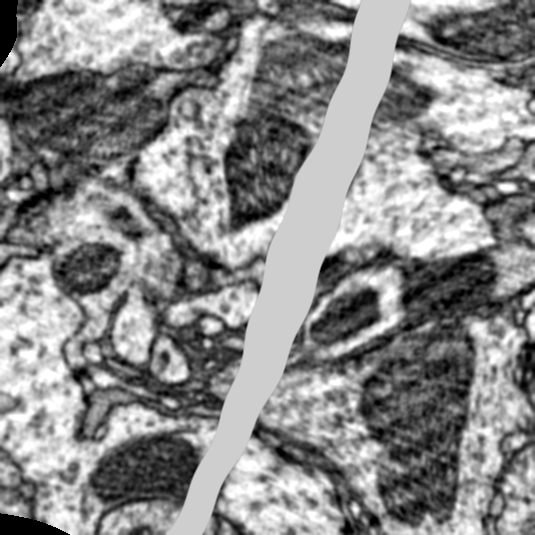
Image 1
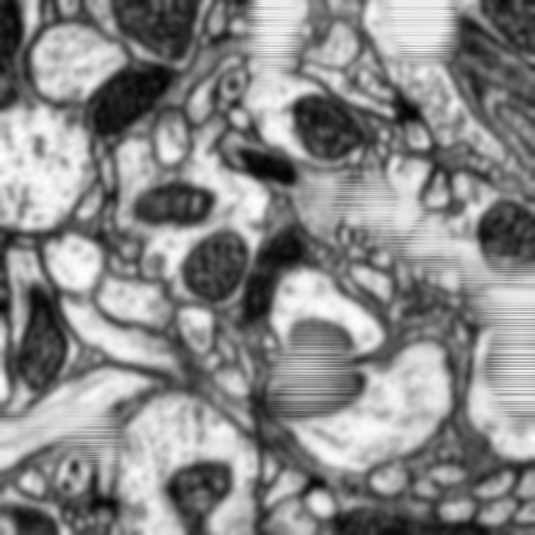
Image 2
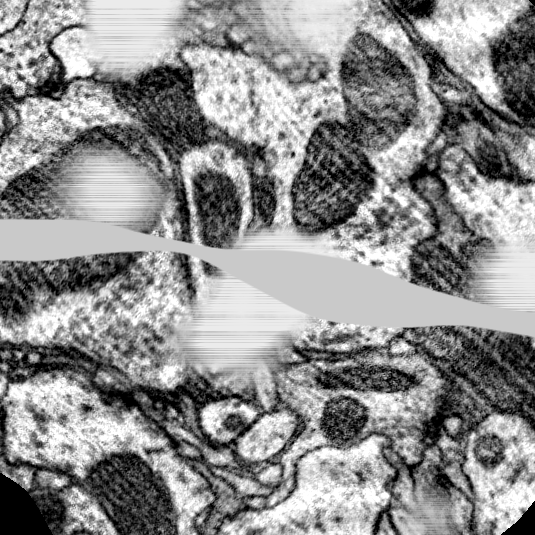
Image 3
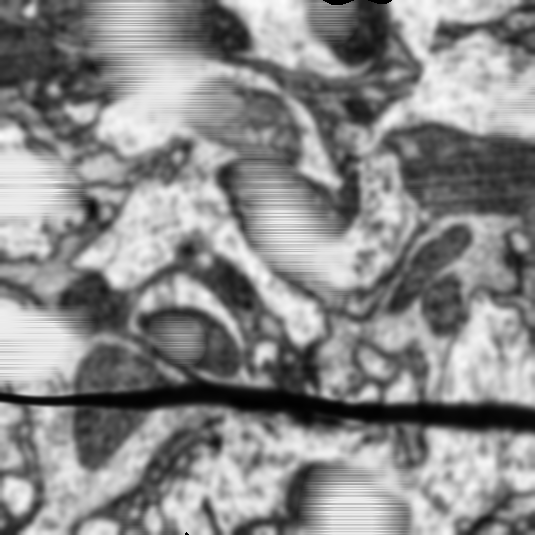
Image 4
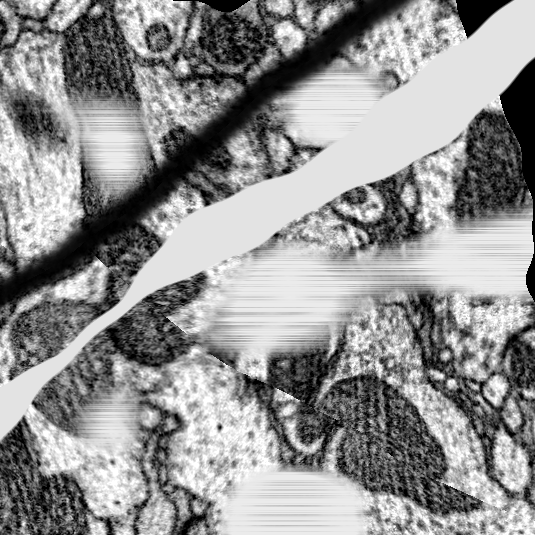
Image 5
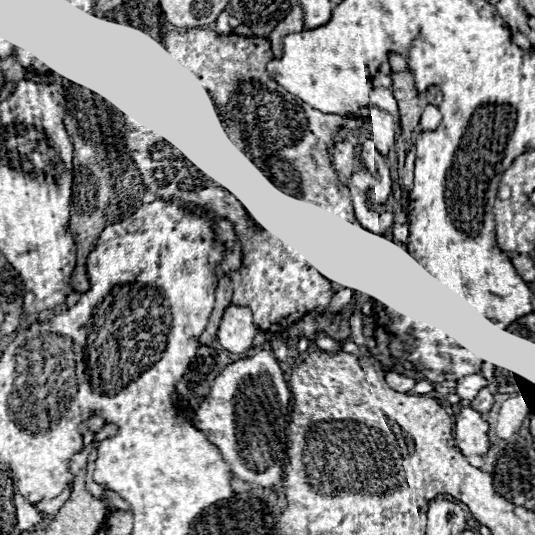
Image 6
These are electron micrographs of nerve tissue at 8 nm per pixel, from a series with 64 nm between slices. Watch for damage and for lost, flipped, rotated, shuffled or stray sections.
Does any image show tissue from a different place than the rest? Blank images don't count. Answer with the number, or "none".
2

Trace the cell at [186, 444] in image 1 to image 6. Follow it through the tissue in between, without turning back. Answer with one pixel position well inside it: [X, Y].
[450, 249]

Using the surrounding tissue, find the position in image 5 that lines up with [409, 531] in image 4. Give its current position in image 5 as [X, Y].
[496, 118]

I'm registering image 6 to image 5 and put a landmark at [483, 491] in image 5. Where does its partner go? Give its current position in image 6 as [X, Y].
[448, 464]

